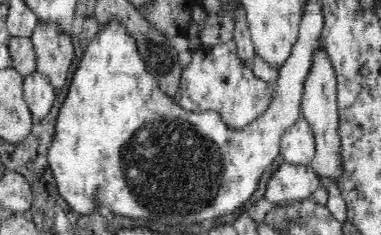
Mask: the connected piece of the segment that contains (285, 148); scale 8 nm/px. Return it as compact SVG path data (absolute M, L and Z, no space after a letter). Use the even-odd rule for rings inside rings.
M300 117L291 128L283 133L281 156L285 163L309 165L316 151L312 125Z

